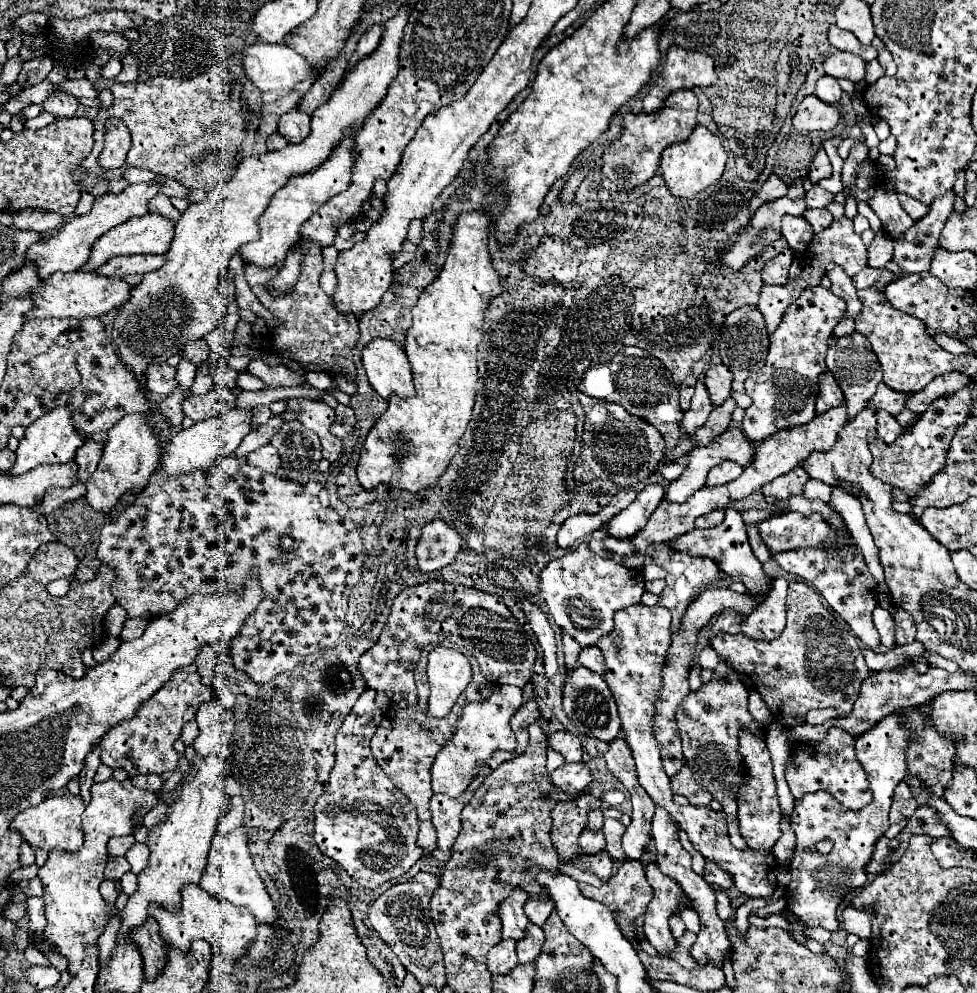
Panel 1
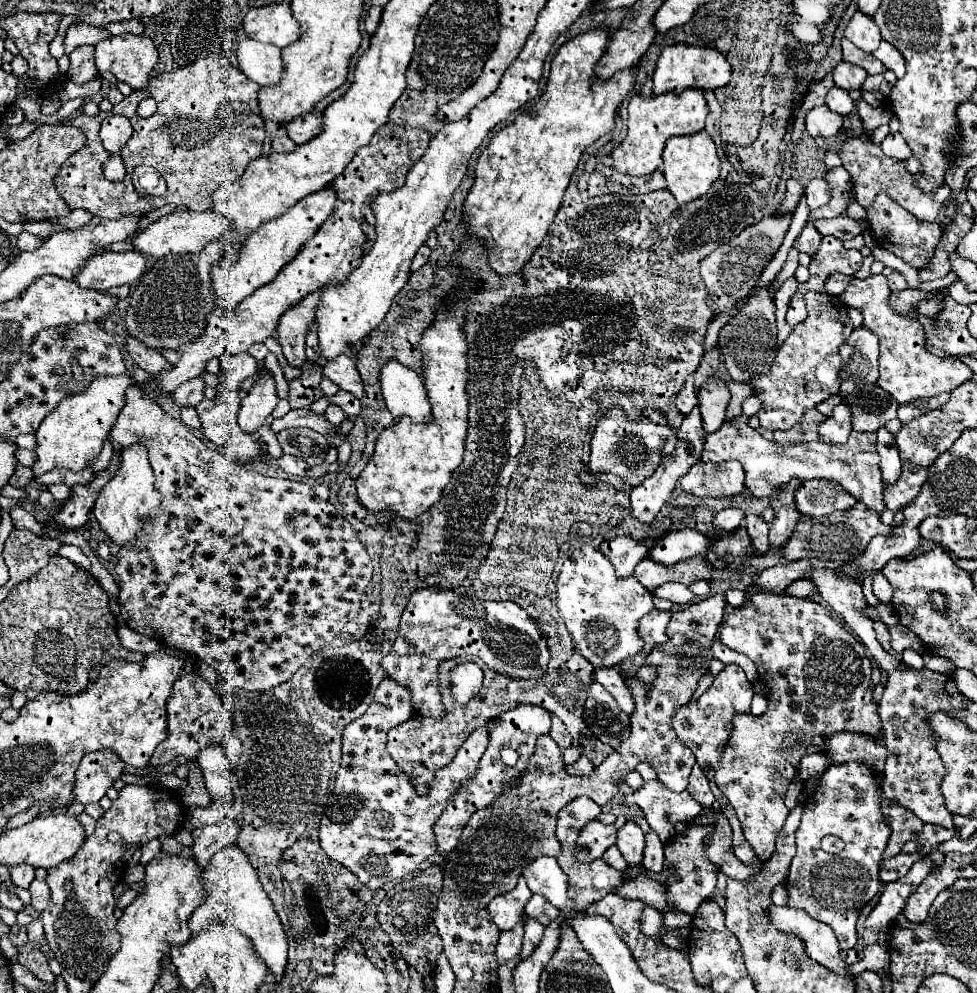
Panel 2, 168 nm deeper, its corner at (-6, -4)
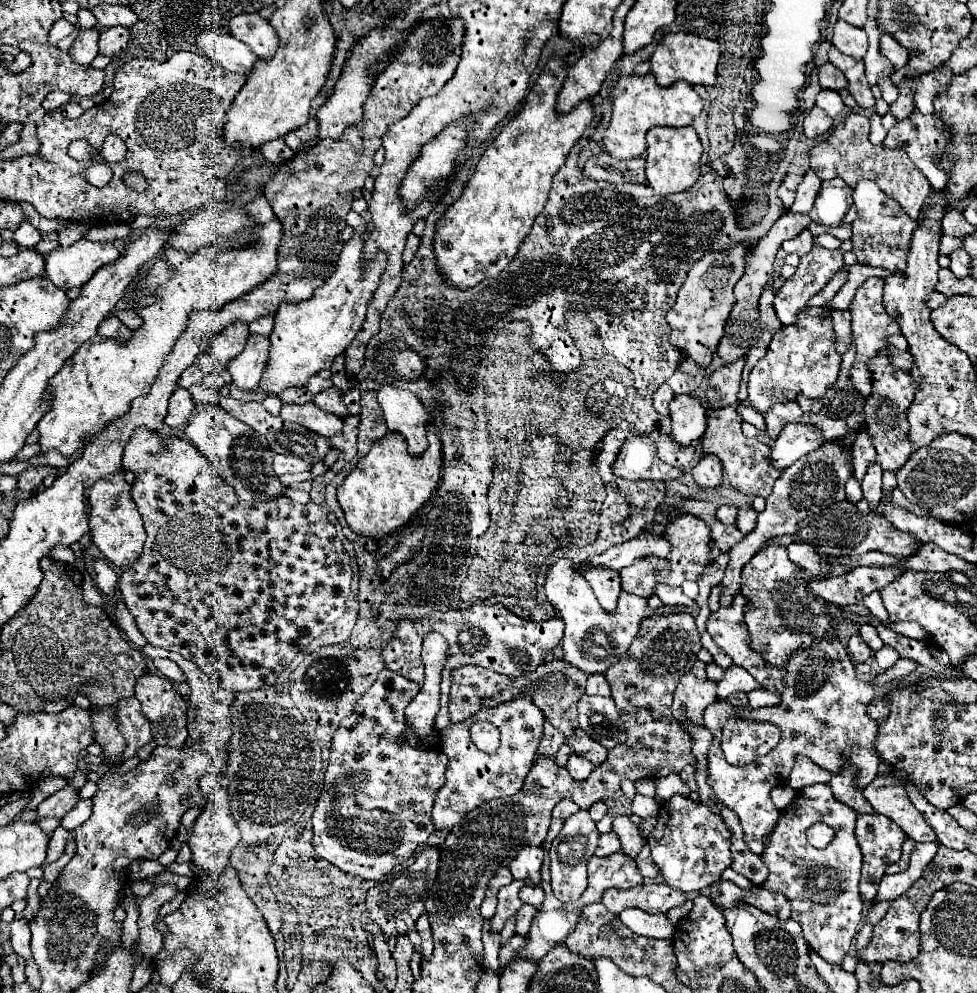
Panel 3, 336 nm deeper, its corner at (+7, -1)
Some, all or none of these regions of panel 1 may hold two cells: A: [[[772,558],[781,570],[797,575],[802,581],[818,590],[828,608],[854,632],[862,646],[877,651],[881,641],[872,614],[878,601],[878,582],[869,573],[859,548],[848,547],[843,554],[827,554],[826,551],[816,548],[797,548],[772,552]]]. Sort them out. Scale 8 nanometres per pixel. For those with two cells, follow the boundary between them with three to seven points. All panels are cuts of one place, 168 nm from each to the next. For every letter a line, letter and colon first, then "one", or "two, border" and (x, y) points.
A: one

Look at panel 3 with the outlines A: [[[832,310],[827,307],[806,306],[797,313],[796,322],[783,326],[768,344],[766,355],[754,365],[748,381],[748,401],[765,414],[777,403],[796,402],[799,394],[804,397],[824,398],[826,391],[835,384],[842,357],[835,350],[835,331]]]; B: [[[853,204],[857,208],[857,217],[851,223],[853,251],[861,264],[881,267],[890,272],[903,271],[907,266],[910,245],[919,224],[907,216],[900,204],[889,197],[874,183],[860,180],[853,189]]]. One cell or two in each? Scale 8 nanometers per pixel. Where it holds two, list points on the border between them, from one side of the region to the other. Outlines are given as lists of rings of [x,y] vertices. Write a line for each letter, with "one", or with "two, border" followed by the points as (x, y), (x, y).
A: one
B: one

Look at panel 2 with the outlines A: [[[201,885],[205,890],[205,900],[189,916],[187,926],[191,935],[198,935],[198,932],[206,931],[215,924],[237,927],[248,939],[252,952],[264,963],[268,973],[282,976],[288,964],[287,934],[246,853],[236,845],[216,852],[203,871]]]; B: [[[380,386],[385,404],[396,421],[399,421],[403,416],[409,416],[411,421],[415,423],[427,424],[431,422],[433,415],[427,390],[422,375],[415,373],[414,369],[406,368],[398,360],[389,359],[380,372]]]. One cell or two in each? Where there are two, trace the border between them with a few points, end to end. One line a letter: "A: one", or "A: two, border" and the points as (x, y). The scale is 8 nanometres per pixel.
A: one
B: one

